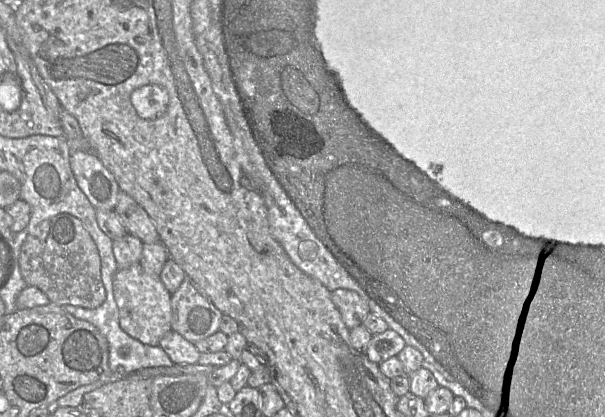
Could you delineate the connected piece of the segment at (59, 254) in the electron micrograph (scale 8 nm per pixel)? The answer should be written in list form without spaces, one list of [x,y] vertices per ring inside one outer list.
[[[60,213],[40,222],[28,234],[18,257],[20,273],[28,286],[40,289],[59,306],[67,304],[94,309],[105,300],[106,292],[101,279],[101,261],[98,249],[82,222]]]

